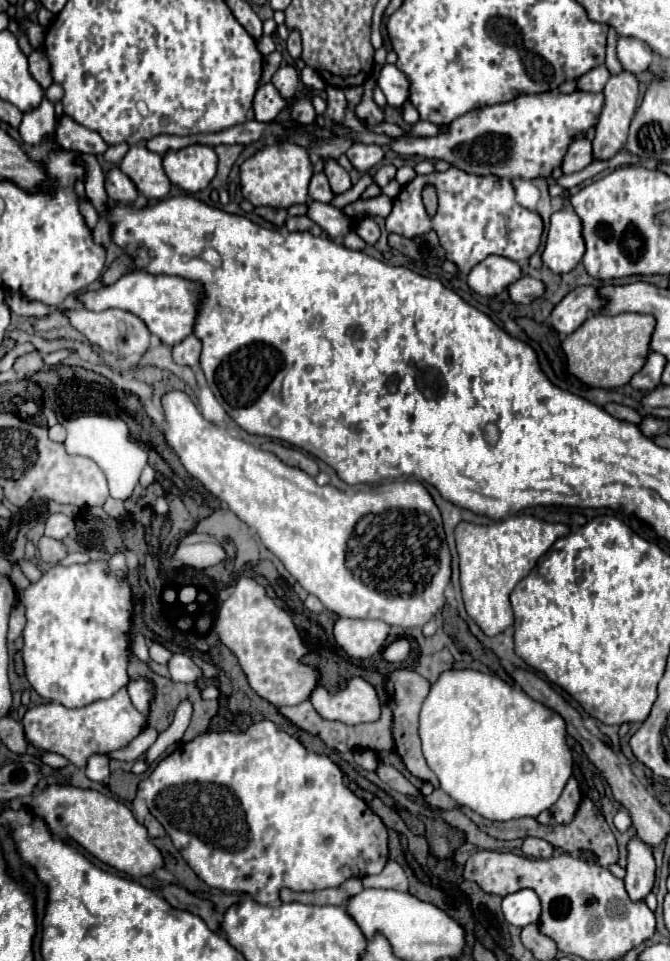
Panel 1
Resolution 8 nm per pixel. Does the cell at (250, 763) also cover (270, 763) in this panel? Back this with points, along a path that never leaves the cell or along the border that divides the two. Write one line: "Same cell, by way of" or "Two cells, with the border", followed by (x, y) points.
Same cell, by way of (260, 760)

